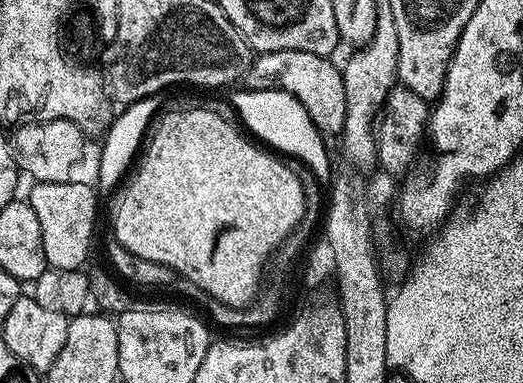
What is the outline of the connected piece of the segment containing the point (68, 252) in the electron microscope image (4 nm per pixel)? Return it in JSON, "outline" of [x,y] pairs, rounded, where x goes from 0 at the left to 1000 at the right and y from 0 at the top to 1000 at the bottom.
{"outline":[[[149,473],[65,475],[54,509],[61,554],[69,554],[69,567],[76,572],[88,692],[99,702],[157,705],[172,663],[180,577],[187,569],[189,509],[174,478],[172,488],[168,478]]]}

